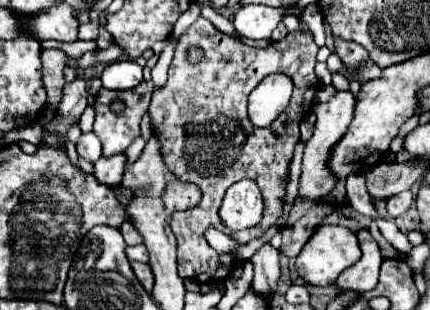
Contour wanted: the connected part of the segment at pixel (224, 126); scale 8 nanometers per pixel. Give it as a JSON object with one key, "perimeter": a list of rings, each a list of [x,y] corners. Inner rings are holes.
{"perimeter":[[[199,16],[177,42],[173,64],[177,62],[177,68],[185,70],[169,70],[167,84],[153,90],[149,116],[153,134],[161,144],[165,166],[177,180],[197,184],[203,194],[195,208],[175,212],[171,218],[171,228],[177,238],[177,268],[181,278],[213,284],[213,280],[221,282],[229,276],[235,262],[233,256],[229,252],[215,252],[205,238],[205,230],[217,228],[229,234],[237,244],[247,244],[275,226],[283,216],[283,208],[287,204],[289,164],[295,144],[299,142],[299,124],[307,110],[313,108],[313,98],[319,88],[319,80],[313,72],[317,64],[317,50],[319,48],[311,34],[287,34],[283,40],[271,42],[267,48],[251,48],[227,34],[221,34],[203,16]],[[191,44],[201,46],[205,52],[199,64],[187,62],[187,48]],[[273,72],[281,72],[293,80],[293,96],[287,110],[275,120],[275,124],[269,128],[255,128],[247,120],[247,96],[267,74]],[[241,178],[251,178],[259,184],[265,200],[265,212],[261,224],[249,230],[229,232],[217,218],[219,198],[223,198],[225,190]]]}

